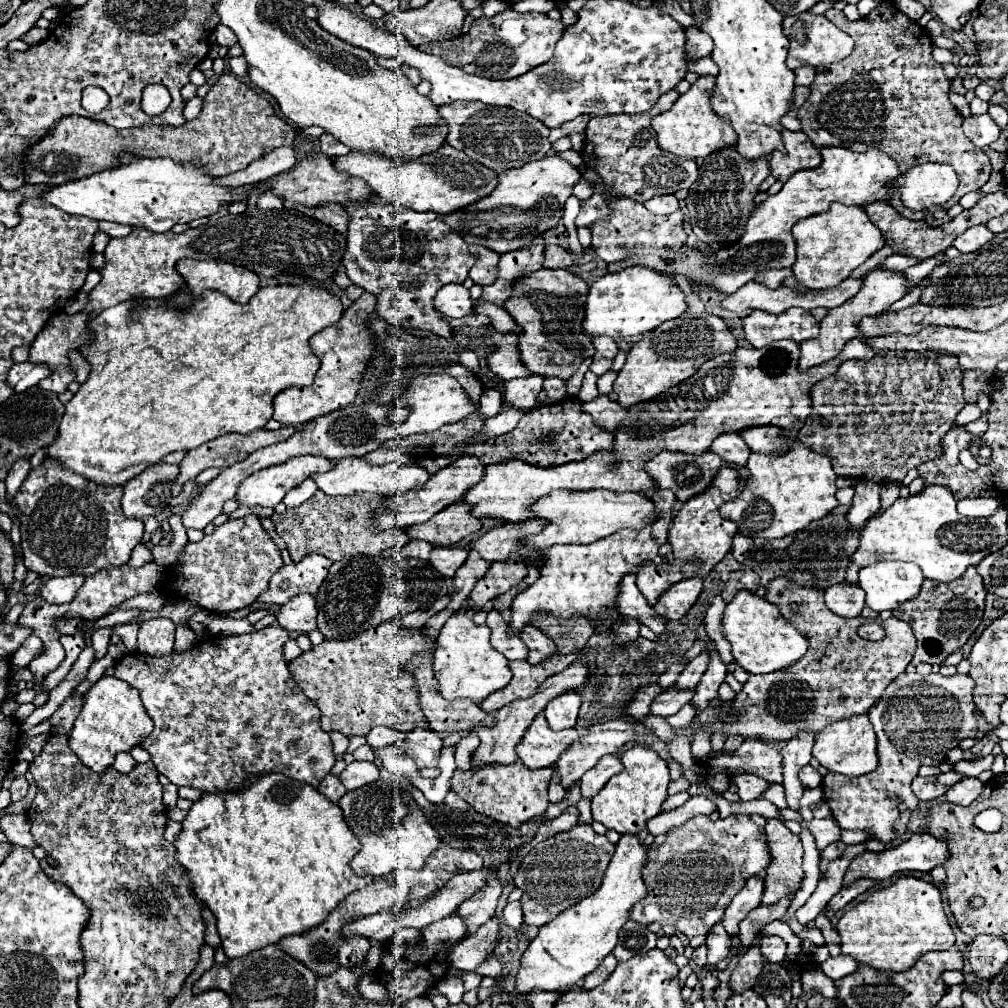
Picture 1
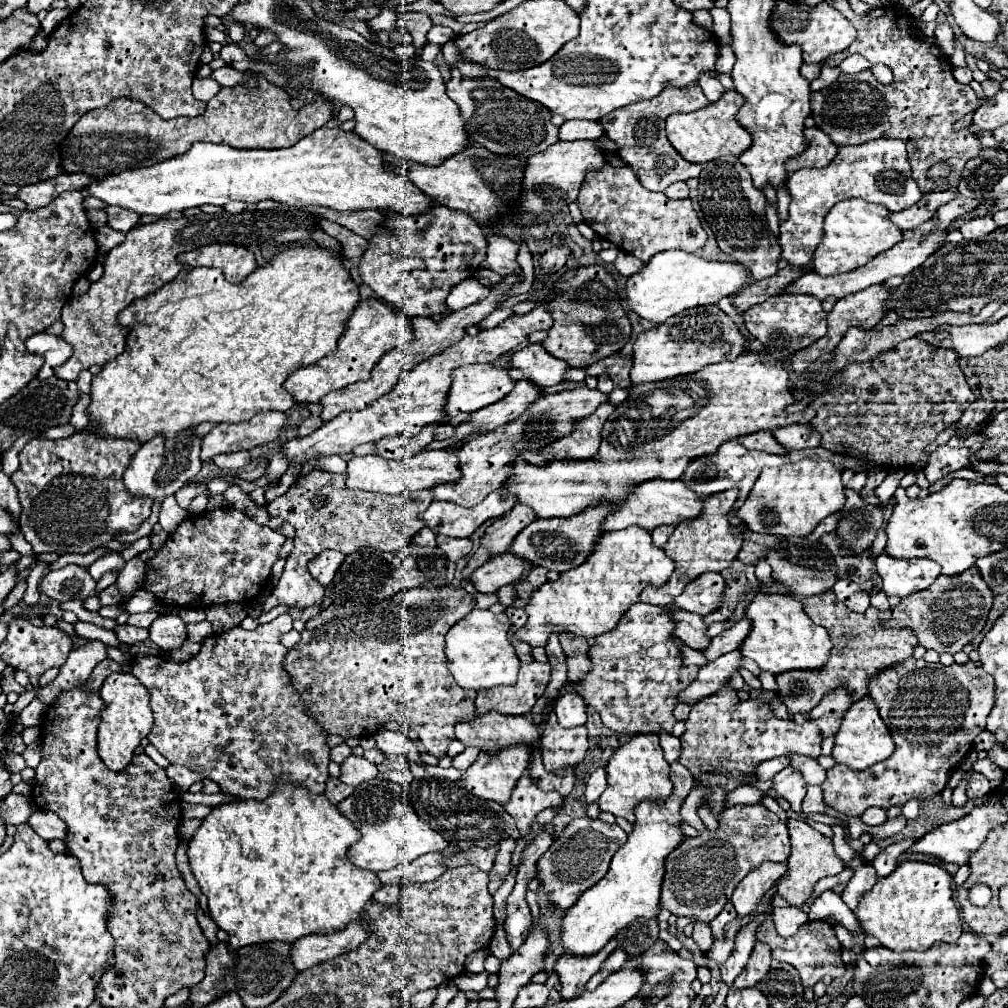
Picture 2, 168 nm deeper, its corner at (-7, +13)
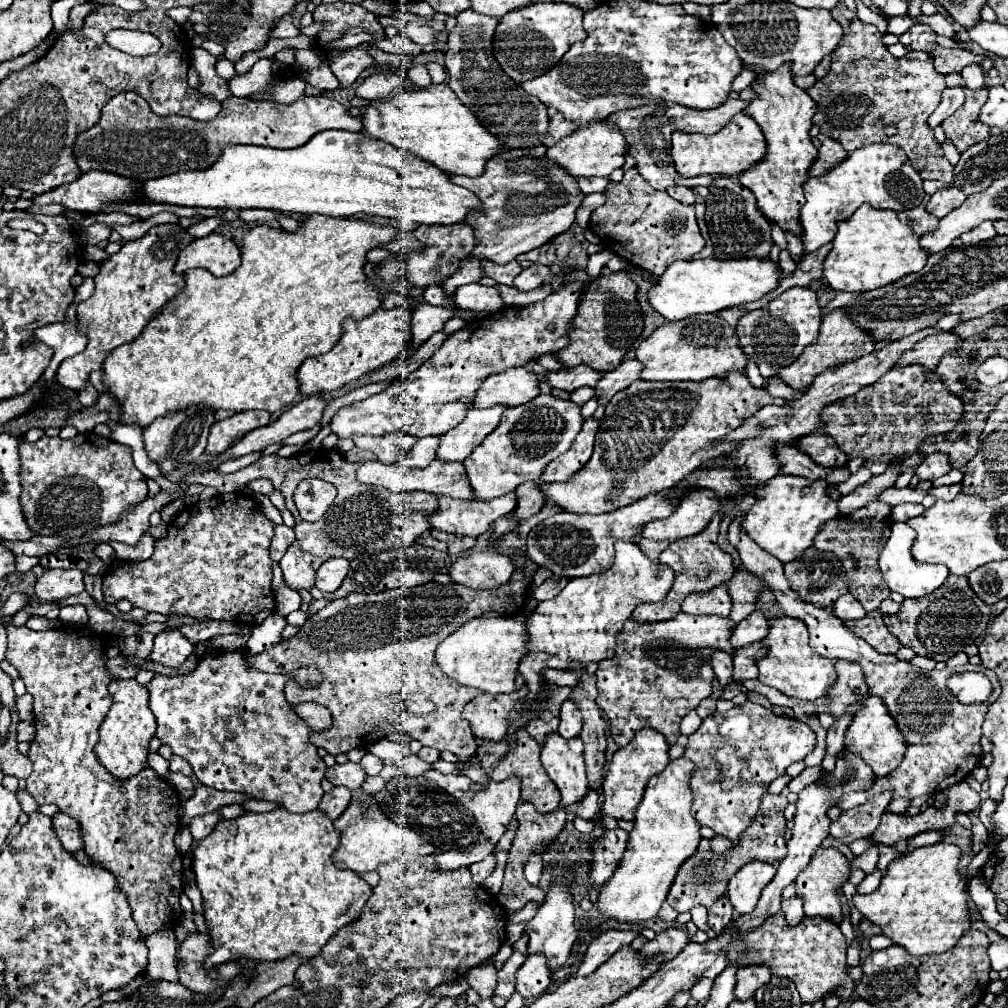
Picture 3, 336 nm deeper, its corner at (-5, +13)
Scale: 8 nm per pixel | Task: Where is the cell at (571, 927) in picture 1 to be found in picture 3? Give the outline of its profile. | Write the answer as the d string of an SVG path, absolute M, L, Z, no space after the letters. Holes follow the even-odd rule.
M681 757L671 761L665 771L649 779L643 801L635 815L635 829L631 831L629 839L629 855L623 857L621 867L603 885L603 891L599 895L597 907L601 913L607 913L625 923L653 919L661 909L679 867L697 851L701 841L701 825L691 813L689 779L693 771L695 763Z

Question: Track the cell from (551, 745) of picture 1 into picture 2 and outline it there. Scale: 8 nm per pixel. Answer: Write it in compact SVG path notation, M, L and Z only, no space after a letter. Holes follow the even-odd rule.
M555 715L549 717L547 727L541 735L541 759L547 771L557 771L565 765L579 765L587 751L587 729L585 725L565 729L557 723Z

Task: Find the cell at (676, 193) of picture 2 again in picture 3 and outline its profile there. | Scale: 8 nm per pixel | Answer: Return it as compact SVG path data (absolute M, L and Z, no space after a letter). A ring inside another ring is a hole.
M667 187L667 195L671 195L675 201L683 203L683 205L693 205L695 203L695 193L687 187Z

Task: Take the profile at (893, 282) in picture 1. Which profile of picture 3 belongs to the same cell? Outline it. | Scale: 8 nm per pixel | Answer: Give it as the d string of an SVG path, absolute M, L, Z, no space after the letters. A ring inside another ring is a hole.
M837 309L837 311L823 317L823 323L821 323L821 329L819 329L819 339L815 343L807 345L807 349L803 349L803 353L789 367L783 367L781 371L777 371L777 375L791 389L807 391L811 387L813 379L817 375L821 375L823 371L835 369L835 367L839 367L843 363L855 361L859 357L865 357L865 355L869 355L873 351L875 351L873 339L865 331L859 331L859 327L851 327L851 323L847 323L847 319L843 319L843 311Z

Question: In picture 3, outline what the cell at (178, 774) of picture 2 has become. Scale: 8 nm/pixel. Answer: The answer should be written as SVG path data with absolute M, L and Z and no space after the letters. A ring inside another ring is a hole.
M173 755L171 757L171 771L179 771L179 773L183 773L183 775L187 775L187 777L191 777L193 775L193 771L191 771L191 767L189 767L189 763L183 759L183 757L179 757L179 755Z

